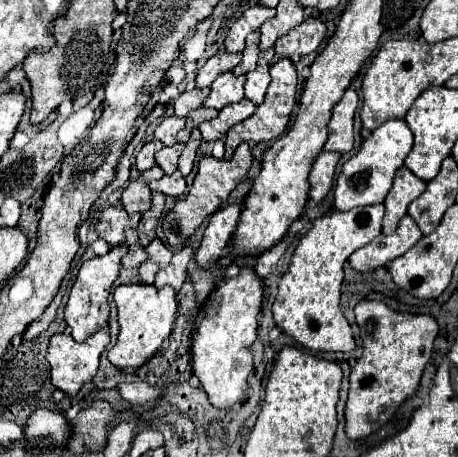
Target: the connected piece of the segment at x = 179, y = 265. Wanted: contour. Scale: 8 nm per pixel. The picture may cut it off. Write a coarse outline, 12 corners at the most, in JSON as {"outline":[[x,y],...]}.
{"outline":[[193,248],[173,254],[167,268],[159,270],[155,286],[179,290],[187,278]]}

